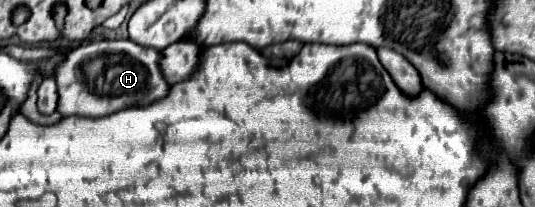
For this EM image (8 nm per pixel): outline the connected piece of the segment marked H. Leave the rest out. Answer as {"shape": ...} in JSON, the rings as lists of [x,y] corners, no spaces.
{"shape":[[[100,40],[66,52],[54,72],[58,84],[58,112],[62,116],[102,118],[112,112],[146,106],[168,94],[168,84],[156,68],[160,52],[134,44],[132,40]]]}

